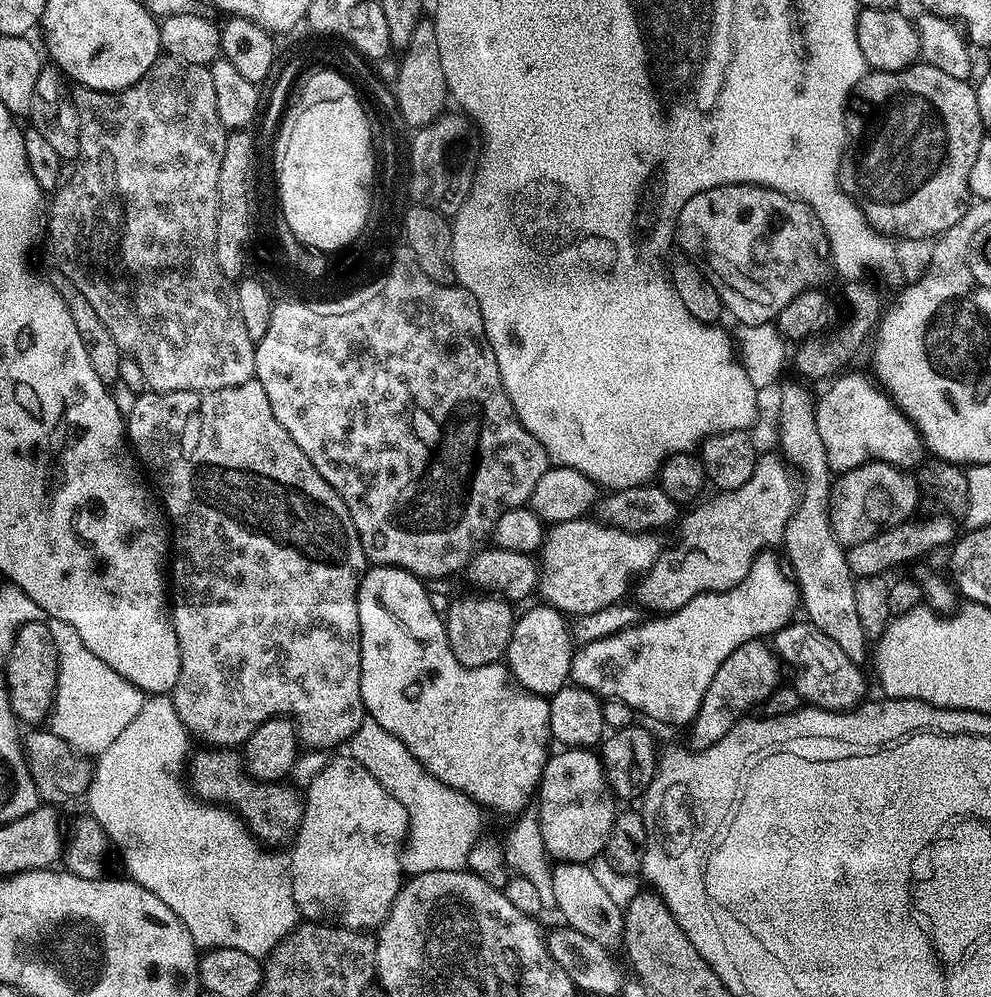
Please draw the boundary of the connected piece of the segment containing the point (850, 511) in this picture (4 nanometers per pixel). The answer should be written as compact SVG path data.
M873 460L849 472L839 473L833 479L830 494L830 526L842 545L866 542L887 528L903 524L913 519L916 503L922 500L922 493L911 471L895 464L883 464Z

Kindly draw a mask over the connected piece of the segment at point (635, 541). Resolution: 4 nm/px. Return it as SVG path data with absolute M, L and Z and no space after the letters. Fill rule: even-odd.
M592 518L553 524L538 549L539 595L544 595L541 597L551 607L572 618L594 614L602 606L619 604L627 592L629 595L634 577L646 572L660 557L662 544L656 538L652 534L610 528Z

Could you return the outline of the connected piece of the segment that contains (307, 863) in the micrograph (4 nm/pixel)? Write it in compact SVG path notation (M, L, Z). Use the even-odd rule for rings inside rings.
M341 754L337 760L336 757L329 759L328 765L308 783L303 802L304 813L300 819L300 829L298 829L290 844L290 847L292 847L290 871L297 913L312 922L335 922L341 928L354 928L357 930L379 929L380 925L384 923L384 919L390 914L392 903L396 901L396 896L400 892L400 885L402 883L400 853L408 835L408 815L402 806L402 802L398 802L398 798L392 797L391 794L386 794L386 790L382 790L382 785L370 775L370 770L366 770L366 766L354 762L351 756L347 754Z

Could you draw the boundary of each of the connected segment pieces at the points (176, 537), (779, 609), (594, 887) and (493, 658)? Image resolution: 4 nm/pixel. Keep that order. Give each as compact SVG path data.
M253 378L238 386L213 392L144 391L137 395L134 410L130 410L126 418L126 440L143 471L156 479L160 487L158 496L170 525L170 619L180 651L178 682L170 695L184 728L195 739L197 736L201 745L232 750L243 745L252 731L262 726L262 722L283 716L294 721L299 743L308 744L304 746L309 749L333 750L339 744L340 747L347 745L354 730L358 730L358 726L362 726L366 719L362 702L358 622L358 590L360 578L366 571L366 557L360 536L354 530L350 510L346 510L346 502L342 502L334 486L330 486L330 482L326 482L326 478L314 470L314 462L310 462L310 458L298 450L298 442L294 442L294 438L282 430L278 418L274 418L274 410L270 410L270 398L266 398L266 390L262 390L259 382Z
M761 552L746 578L730 590L703 592L676 612L645 619L618 634L598 638L598 642L579 645L572 654L571 683L601 698L626 702L633 713L641 712L660 724L691 725L718 666L738 646L787 628L793 623L796 608L798 612L801 607L798 584L774 553Z
M557 863L550 877L552 896L560 906L564 915L563 923L576 928L586 938L594 938L594 942L605 946L619 945L624 938L624 908L616 905L608 888L596 877L596 872L588 864Z
M472 594L456 600L446 611L450 650L464 668L481 668L505 659L514 623L513 605L496 594Z

